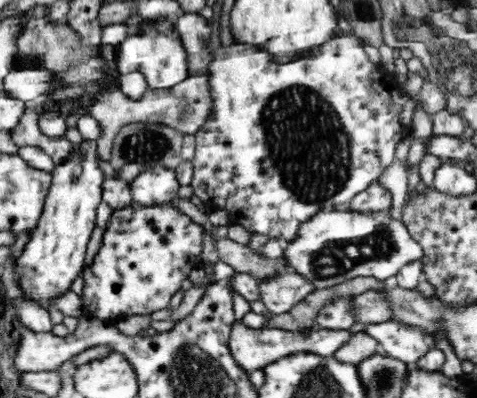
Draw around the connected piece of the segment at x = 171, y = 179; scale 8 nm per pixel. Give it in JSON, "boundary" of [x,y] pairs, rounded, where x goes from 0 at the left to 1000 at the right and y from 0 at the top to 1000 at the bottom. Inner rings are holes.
{"boundary":[[[327,417],[298,427],[270,462],[275,513],[335,520],[371,492],[377,470],[367,427]]]}

